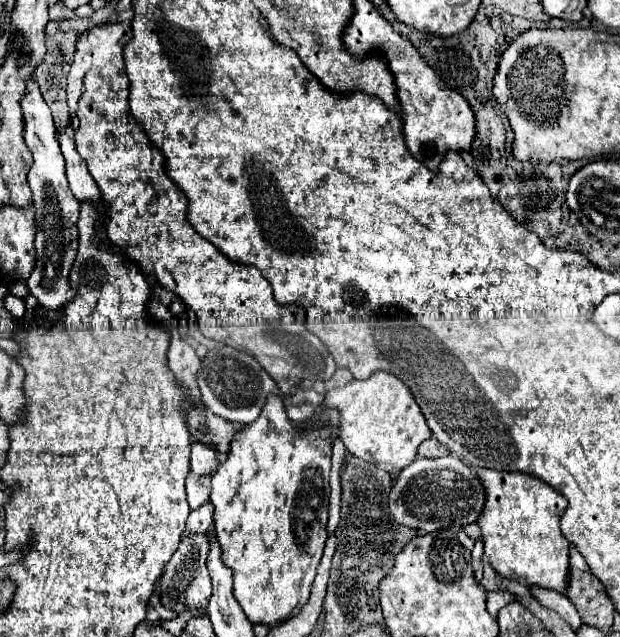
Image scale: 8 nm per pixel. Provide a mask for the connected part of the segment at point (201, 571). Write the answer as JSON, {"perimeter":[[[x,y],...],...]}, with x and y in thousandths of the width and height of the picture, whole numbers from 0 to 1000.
{"perimeter":[[[334,837],[298,840],[263,893],[260,918],[256,918],[256,943],[263,953],[292,962],[302,950],[315,965],[327,965],[334,959],[334,947],[340,940],[340,906],[334,896],[334,868],[337,868],[337,843]]]}

